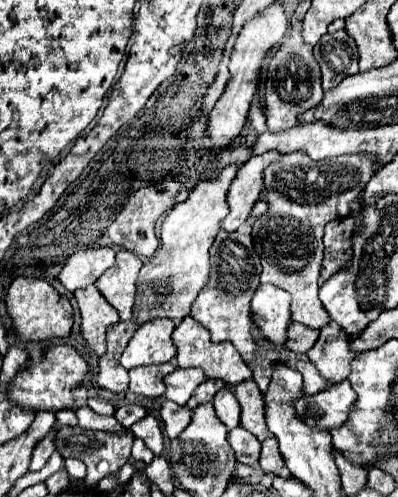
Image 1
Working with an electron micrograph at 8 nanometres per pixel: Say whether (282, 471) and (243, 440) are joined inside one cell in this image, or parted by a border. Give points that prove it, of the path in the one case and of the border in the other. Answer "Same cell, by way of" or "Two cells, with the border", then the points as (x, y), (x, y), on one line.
Two cells, with the border (258, 466), (262, 442)

